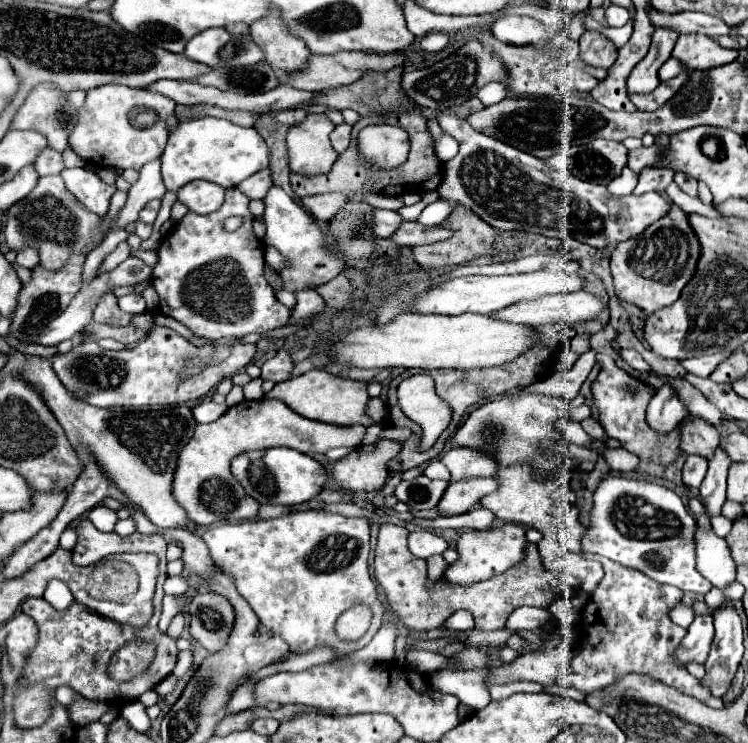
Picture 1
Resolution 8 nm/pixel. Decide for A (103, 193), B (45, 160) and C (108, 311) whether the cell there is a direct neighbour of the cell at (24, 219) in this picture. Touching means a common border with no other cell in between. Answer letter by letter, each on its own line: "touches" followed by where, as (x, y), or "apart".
A: touches (77, 198)
B: touches (49, 175)
C: apart

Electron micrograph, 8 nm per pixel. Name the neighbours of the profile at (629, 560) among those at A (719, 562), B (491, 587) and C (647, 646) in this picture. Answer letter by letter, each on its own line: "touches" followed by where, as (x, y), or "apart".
A: touches (696, 561)
B: apart
C: touches (636, 570)

